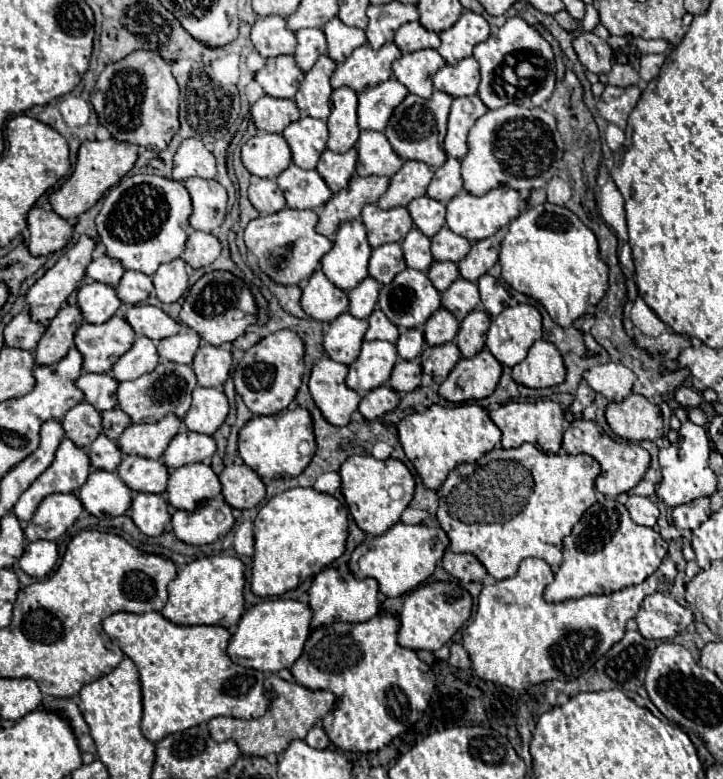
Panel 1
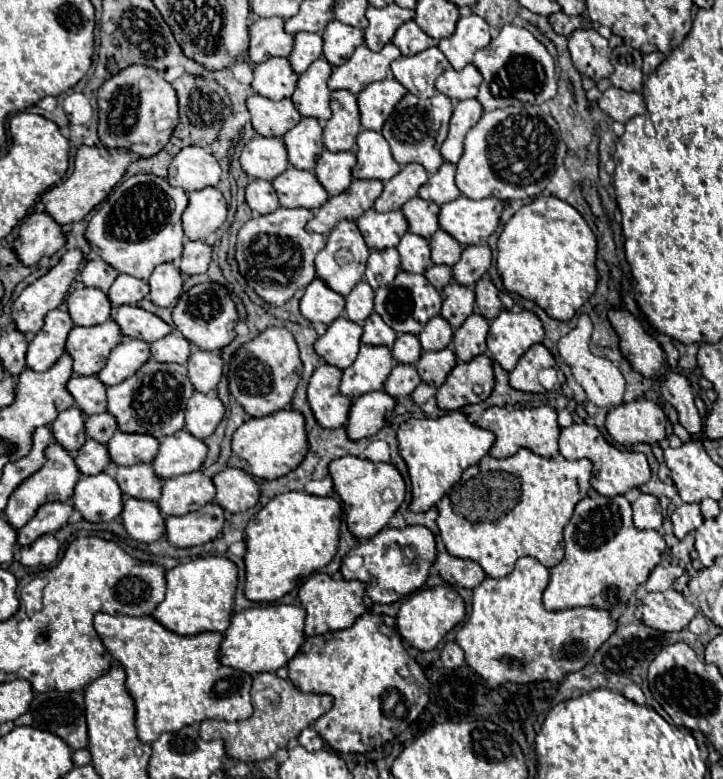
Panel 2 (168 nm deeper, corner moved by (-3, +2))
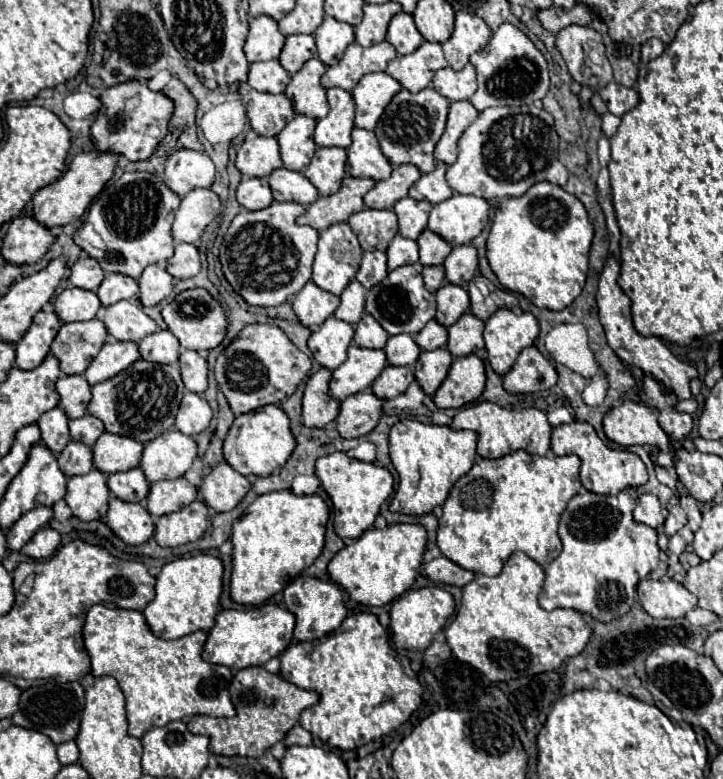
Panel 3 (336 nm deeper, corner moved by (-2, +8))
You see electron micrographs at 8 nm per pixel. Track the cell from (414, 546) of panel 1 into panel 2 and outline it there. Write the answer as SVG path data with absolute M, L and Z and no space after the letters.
M412 525L412 527L402 527L402 529L384 527L378 535L374 535L368 541L362 541L350 553L362 555L364 565L358 571L348 571L346 567L342 567L340 569L342 577L362 581L366 585L366 595L374 603L388 605L418 591L426 583L428 571L436 559L436 541L434 541L432 531L422 525Z

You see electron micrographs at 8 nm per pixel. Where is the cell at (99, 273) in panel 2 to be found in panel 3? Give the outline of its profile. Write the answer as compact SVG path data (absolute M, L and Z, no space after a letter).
M81 257L73 267L71 267L71 275L69 281L79 287L79 289L89 289L95 291L105 279L105 271L101 269L101 265L93 259L93 257Z

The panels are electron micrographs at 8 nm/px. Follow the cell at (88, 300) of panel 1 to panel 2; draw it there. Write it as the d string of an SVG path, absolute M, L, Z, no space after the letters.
M82 287L68 295L68 313L74 325L100 325L110 319L110 301L108 295L100 289Z

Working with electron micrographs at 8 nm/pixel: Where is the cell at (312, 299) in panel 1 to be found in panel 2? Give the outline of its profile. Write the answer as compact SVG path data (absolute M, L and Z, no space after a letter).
M314 279L300 299L300 311L310 323L330 325L344 313L344 297L334 293L324 281Z

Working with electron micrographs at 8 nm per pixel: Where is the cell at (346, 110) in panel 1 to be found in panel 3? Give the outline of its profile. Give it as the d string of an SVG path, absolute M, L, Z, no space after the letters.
M327 89L329 113L317 121L315 143L319 147L343 147L351 145L351 131L355 127L355 101L345 89Z

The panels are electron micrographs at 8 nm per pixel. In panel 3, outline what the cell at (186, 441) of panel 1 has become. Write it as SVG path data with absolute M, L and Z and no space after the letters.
M169 429L167 433L145 445L141 469L149 483L161 479L177 479L185 475L195 457L197 443L191 437L179 433L177 429Z

